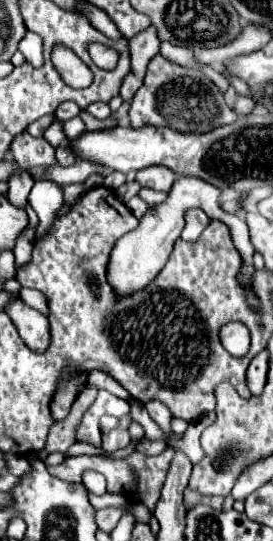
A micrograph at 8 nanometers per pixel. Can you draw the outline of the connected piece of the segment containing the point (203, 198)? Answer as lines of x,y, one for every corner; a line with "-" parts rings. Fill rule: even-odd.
177,177
175,185
173,185
173,191
169,191
167,195
167,201
149,209
147,215
139,221
137,229
125,233
117,245
113,247
111,251
111,259
109,259
109,265
107,265
107,279
109,279
109,285
113,289
115,295
119,297
129,297
141,289
145,289
155,277
157,273
165,267
171,251
173,251
173,243
179,239
181,235
181,227
185,225
183,221
183,215
187,209
191,207
199,207
203,209
209,219
217,219
217,221
223,221
231,233
233,233
233,243
235,247
239,249
241,253
241,259
243,259
243,267
239,271
239,281
243,283
245,289
249,289
251,285
251,279
255,275
255,267
253,267
253,253
255,253
255,247
249,239
249,229
247,229
247,223
241,219
241,217
235,217
227,211
223,211
219,207
219,189
201,181
201,179
191,179
191,177

